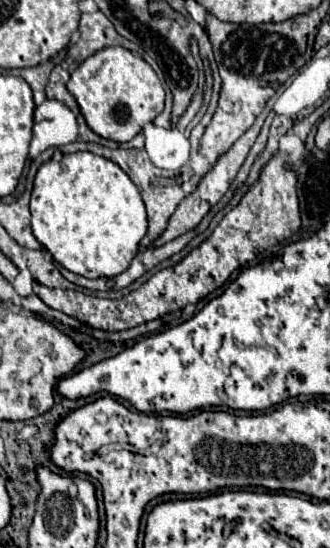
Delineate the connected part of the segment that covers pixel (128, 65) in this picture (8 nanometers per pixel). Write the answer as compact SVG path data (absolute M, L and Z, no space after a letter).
M104 47L88 57L72 73L68 91L76 97L88 127L100 137L118 143L130 141L164 109L164 89L156 71L142 57L124 47Z

